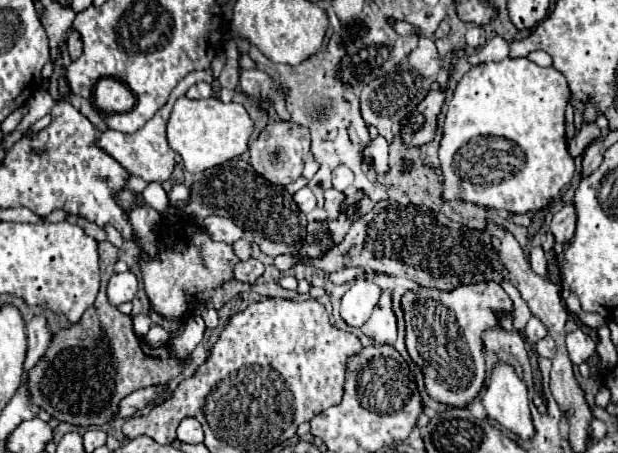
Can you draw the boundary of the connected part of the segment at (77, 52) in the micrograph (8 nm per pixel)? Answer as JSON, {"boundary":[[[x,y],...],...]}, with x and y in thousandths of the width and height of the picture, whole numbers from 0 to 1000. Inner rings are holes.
{"boundary":[[[113,64],[110,73],[110,117],[113,117],[113,130],[126,130],[133,121],[133,86],[129,86],[129,73],[123,64]]]}

